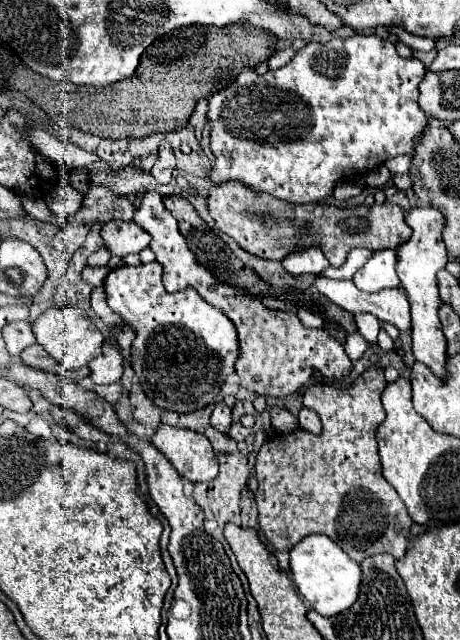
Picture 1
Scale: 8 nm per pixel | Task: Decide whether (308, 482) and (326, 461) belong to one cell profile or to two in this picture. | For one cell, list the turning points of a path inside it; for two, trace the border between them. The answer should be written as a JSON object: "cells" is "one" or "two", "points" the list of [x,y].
{"cells":"one","points":[[317,472]]}

